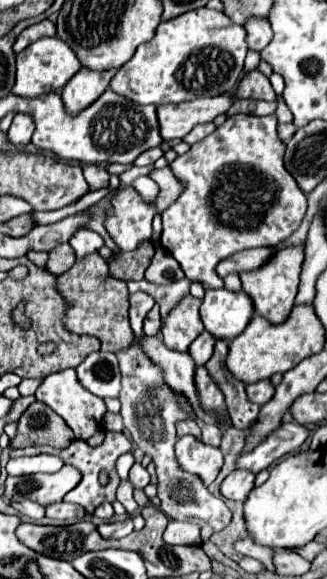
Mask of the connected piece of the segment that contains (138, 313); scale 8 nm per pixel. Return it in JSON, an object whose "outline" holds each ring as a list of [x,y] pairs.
{"outline":[[[134,292],[130,294],[130,324],[134,334],[142,334],[142,322],[148,310],[154,306],[154,298],[148,292]]]}

